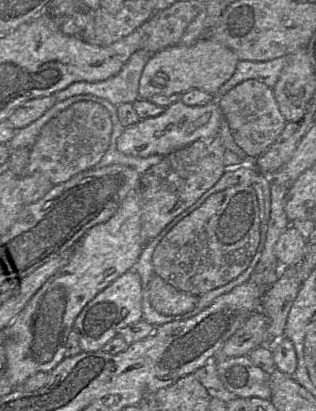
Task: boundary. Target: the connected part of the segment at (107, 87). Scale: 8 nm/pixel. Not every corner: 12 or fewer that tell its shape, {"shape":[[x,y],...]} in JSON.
{"shape":[[138,50],[118,74],[79,81],[53,95],[58,101],[92,94],[118,106],[139,99],[152,54]]}

